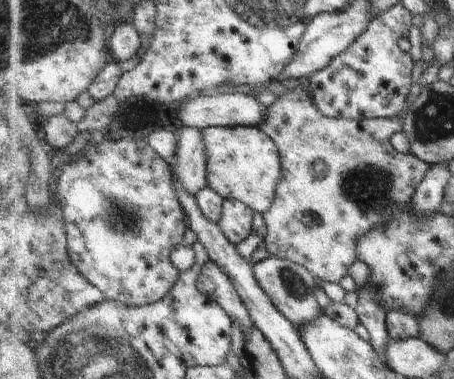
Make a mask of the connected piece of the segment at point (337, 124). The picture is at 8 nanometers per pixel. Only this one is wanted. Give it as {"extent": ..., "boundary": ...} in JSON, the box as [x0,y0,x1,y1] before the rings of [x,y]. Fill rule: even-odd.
{"extent":[258,89,432,283],"boundary":[[[301,89],[287,90],[275,103],[265,107],[265,121],[258,127],[276,141],[282,159],[282,179],[276,189],[272,208],[262,214],[267,233],[266,248],[273,257],[291,260],[306,267],[322,282],[339,283],[349,267],[359,260],[356,245],[364,233],[388,226],[391,219],[404,210],[416,195],[416,189],[432,165],[413,154],[399,153],[391,145],[391,135],[403,131],[399,118],[348,120],[330,118]]]}

